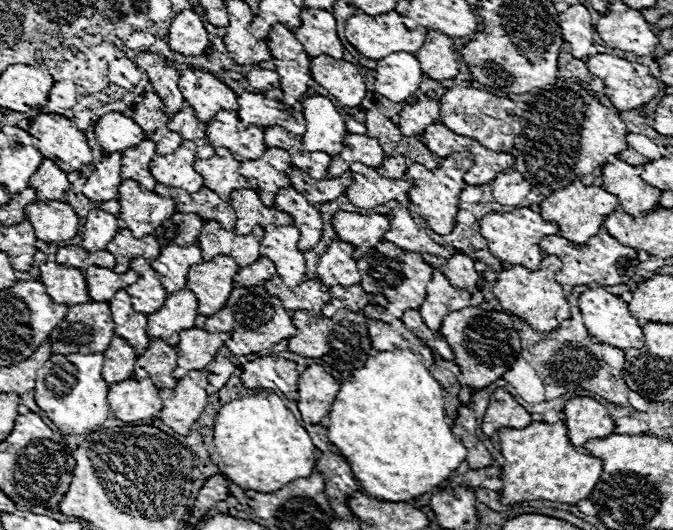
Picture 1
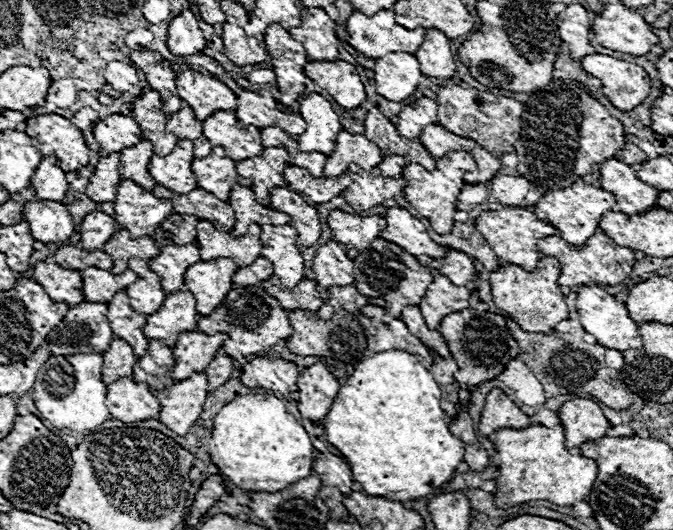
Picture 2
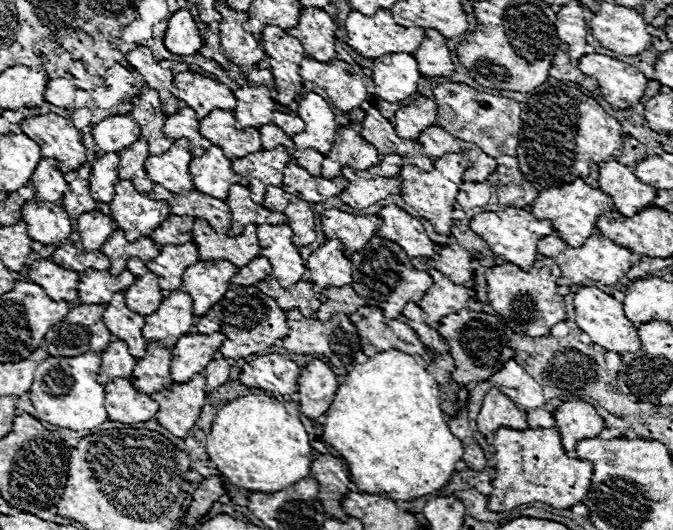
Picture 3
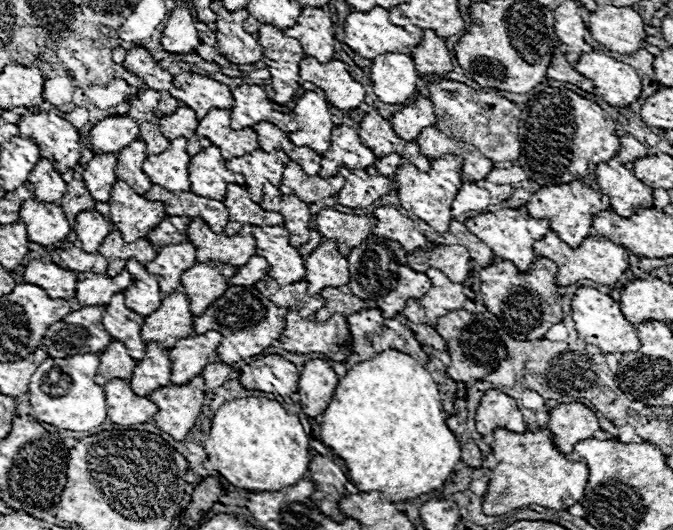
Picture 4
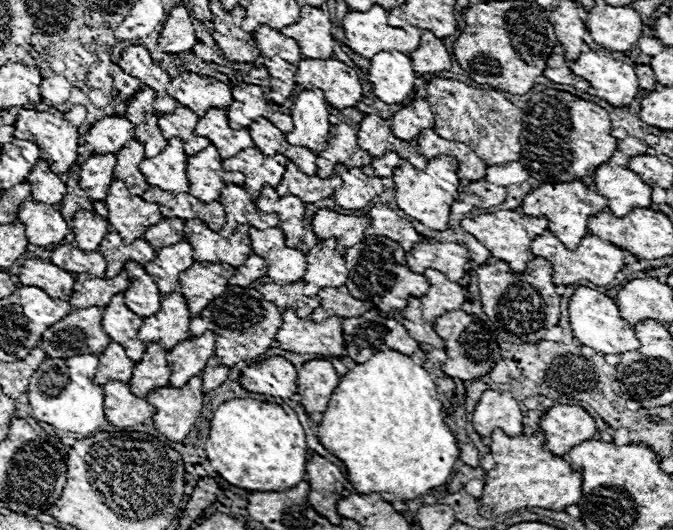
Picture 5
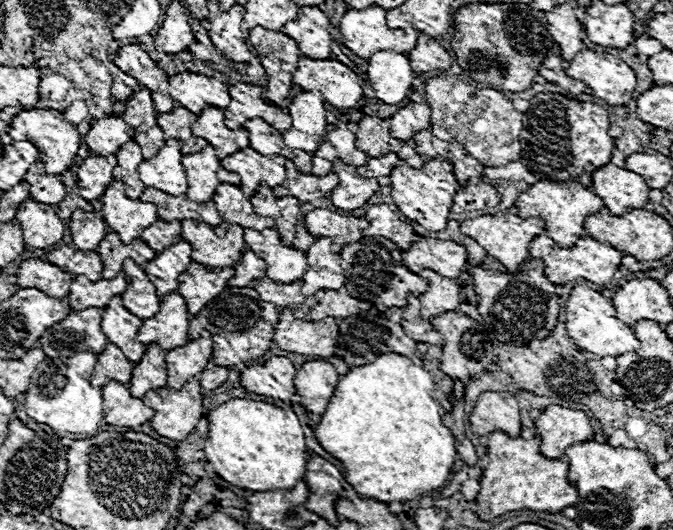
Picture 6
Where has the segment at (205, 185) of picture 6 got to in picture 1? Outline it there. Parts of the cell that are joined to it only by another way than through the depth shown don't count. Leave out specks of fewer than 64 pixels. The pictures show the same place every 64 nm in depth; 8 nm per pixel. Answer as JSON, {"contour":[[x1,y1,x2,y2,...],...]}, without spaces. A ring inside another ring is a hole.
{"contour":[[216,148,216,154,206,160,198,158,194,168,200,176,204,176,204,184,224,202,230,200,230,194,236,188,258,188,256,178,244,178,238,174,240,162,228,148]]}

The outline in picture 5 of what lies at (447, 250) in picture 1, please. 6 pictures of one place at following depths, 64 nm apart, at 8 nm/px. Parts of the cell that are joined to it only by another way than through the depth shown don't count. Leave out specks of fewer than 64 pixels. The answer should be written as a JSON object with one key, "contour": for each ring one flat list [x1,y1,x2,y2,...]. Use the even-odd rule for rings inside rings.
{"contour":[[376,204,368,216,372,218,370,226,366,228,366,234,380,234,394,242,398,242,406,252,412,250,416,244,420,244,424,238,414,230,412,222,400,218,394,210,390,210,386,204]]}

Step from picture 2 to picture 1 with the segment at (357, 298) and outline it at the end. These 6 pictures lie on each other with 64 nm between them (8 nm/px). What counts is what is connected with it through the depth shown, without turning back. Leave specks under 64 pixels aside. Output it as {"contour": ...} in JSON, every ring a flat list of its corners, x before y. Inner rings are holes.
{"contour":[[354,284,352,288,340,288,340,286,336,286,336,288,330,288,330,292,332,292,332,298,340,300,342,306,346,310,352,310,352,312,362,312,368,304,374,302,374,296,368,294,368,292,364,292,360,288,360,284]]}

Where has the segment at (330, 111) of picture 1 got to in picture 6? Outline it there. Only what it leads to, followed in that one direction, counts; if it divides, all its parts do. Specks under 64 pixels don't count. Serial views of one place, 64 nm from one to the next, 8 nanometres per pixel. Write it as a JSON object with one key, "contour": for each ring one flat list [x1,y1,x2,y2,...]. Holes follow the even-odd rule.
{"contour":[[300,92,292,100,292,106,288,106,288,112,292,118,292,128,282,134,284,144,306,152,316,152,328,126,322,96,316,92]]}

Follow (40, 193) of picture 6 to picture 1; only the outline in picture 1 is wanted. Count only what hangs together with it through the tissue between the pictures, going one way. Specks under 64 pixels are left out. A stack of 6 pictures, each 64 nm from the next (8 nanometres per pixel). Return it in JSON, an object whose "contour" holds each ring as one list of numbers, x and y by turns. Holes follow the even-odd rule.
{"contour":[[44,158,40,168,34,172,30,186,36,190,38,200,62,200,70,188,70,182,64,170,60,170,52,160]]}

